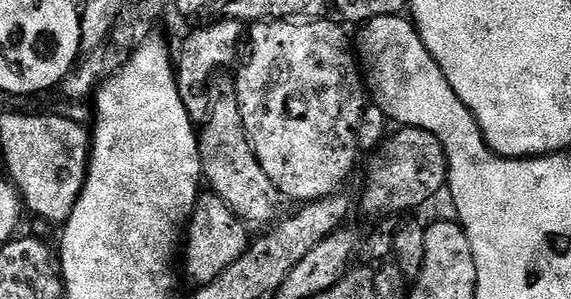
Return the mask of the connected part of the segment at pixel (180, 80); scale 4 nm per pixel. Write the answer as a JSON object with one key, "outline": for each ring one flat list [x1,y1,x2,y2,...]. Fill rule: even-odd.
{"outline":[[216,18,211,22,213,24,204,24,201,28,194,29,185,38,184,45,180,48,180,56,178,52,178,59,174,64,176,85,178,94,182,98,182,106,186,106,186,114,190,114,190,118,194,122,203,122,208,117,208,111,212,109,213,101,213,97,208,96,208,83,211,82,215,72,220,72,223,68,228,67,231,69,237,63,236,51,239,48,241,51,242,41,246,36,246,28,241,21]]}

